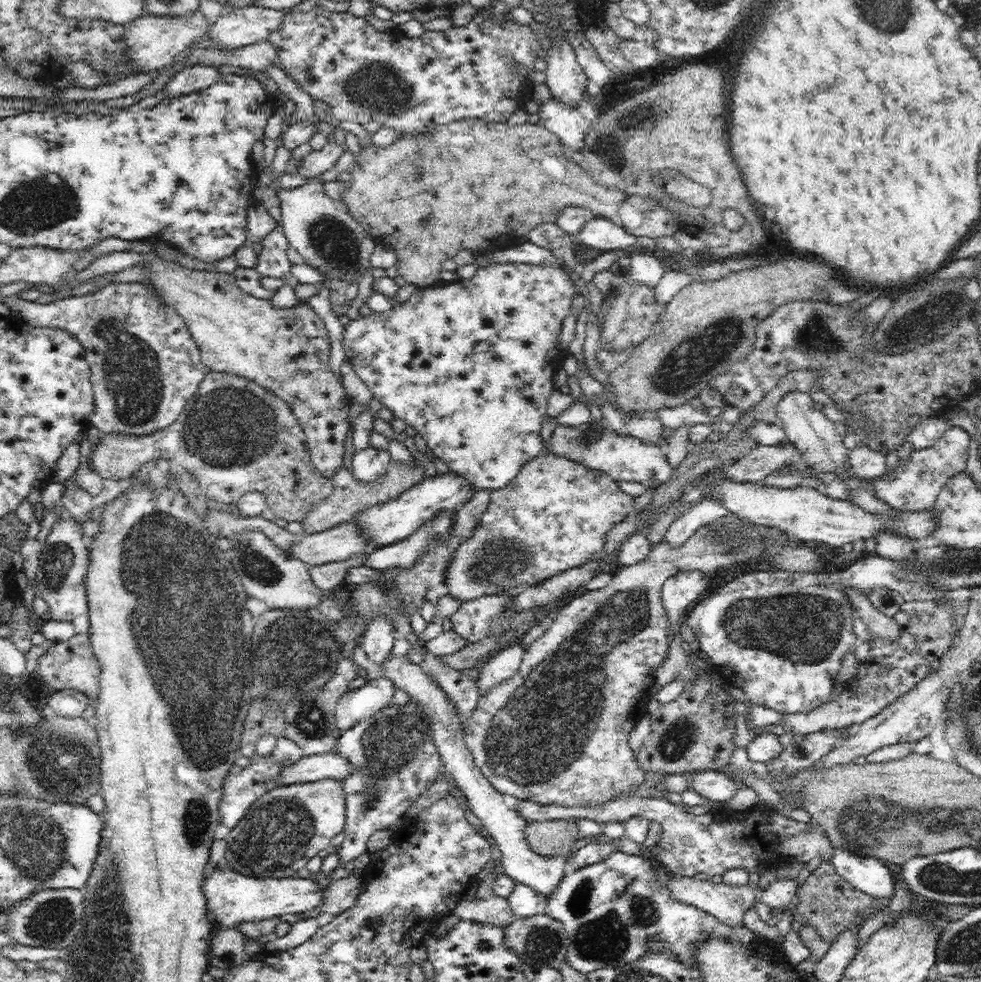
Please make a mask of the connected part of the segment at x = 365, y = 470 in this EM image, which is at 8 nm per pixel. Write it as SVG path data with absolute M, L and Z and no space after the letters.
M368 445L364 449L356 450L351 469L357 479L374 480L376 476L386 472L391 457L387 448Z

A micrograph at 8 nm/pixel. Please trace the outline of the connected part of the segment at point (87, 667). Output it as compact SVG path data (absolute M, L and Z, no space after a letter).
M76 633L69 640L57 643L38 658L35 670L43 682L56 688L56 691L66 688L76 689L84 693L88 700L94 700L99 695L101 666L92 652L89 634Z

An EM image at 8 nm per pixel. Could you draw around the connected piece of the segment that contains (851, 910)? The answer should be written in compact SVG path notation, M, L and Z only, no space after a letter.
M828 860L822 861L806 881L800 884L797 896L800 903L797 909L793 910L793 915L803 915L808 925L815 926L826 940L832 941L838 932L854 924L854 916L858 909L868 909L871 904L871 896L856 889L851 882L840 876L836 867Z

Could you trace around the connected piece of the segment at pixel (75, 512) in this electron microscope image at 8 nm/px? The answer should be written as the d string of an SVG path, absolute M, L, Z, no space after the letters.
M77 475L70 477L62 484L64 485L60 501L62 512L68 516L76 517L78 522L89 520L89 512L94 508L97 498L79 485Z

